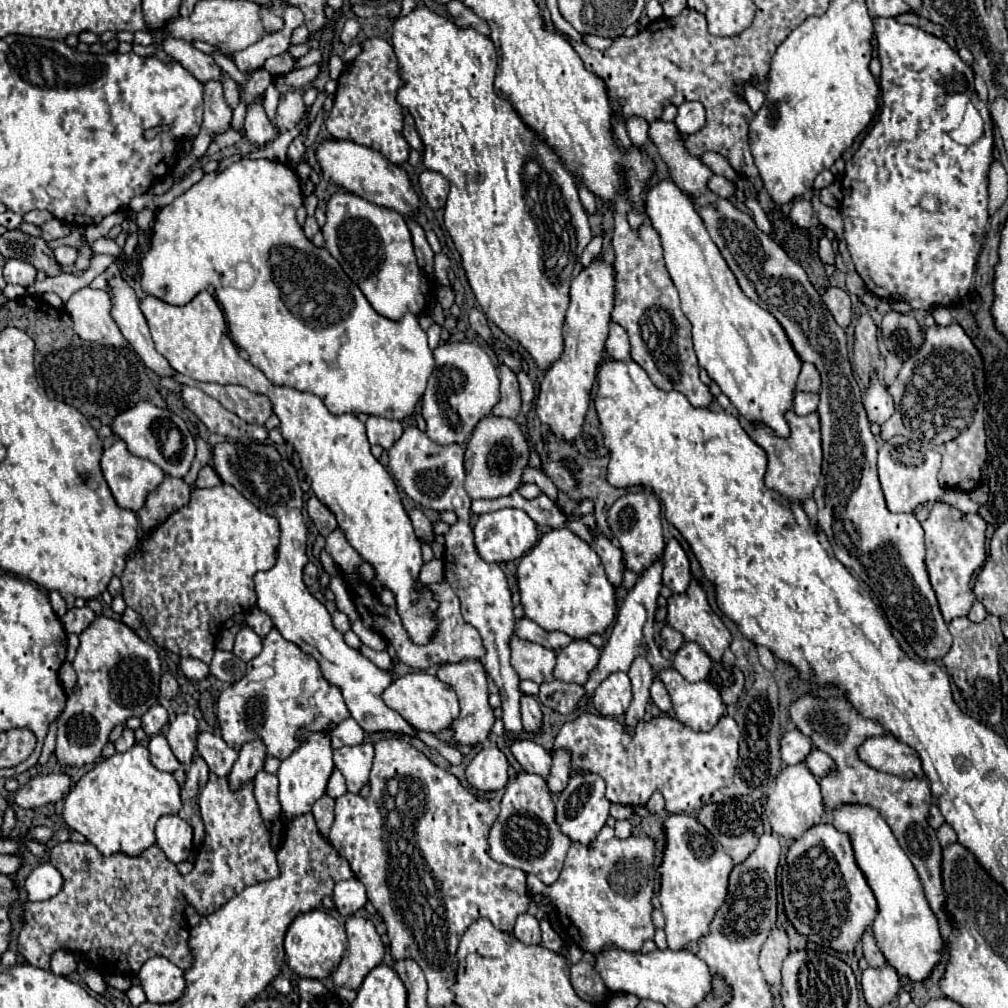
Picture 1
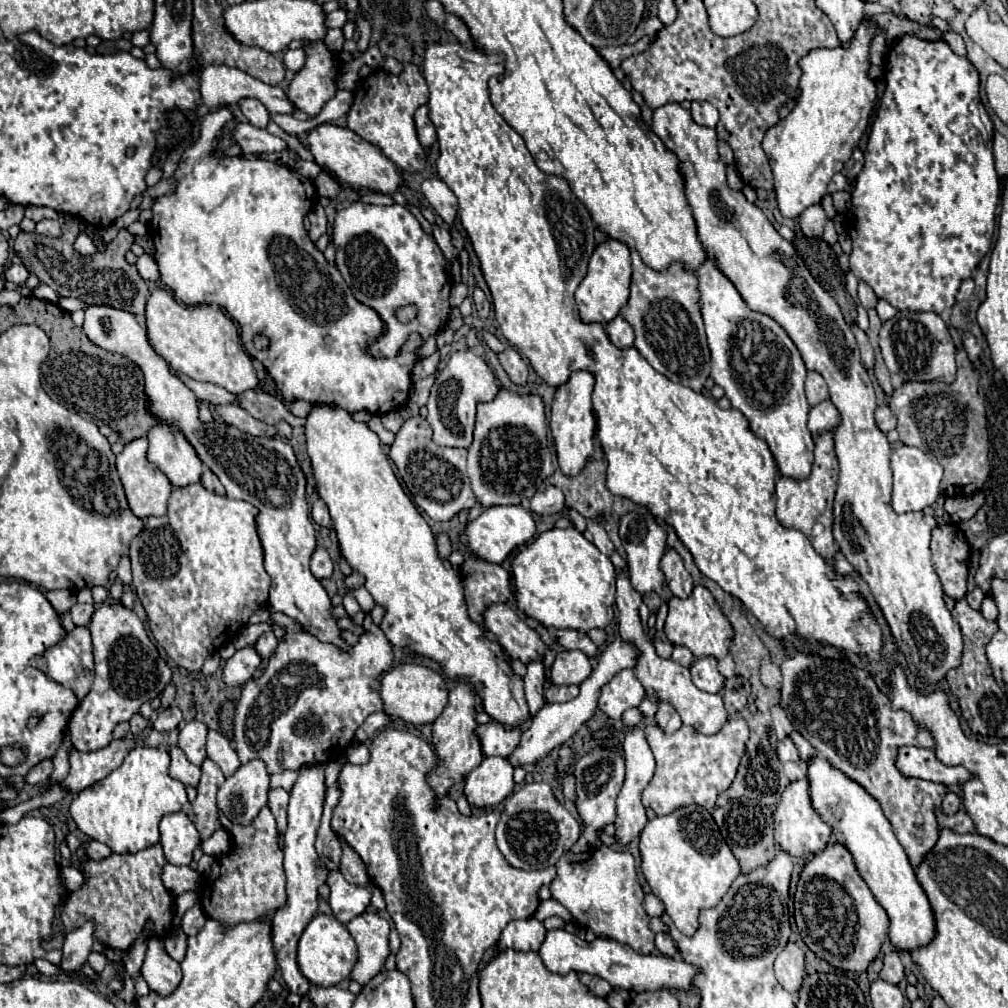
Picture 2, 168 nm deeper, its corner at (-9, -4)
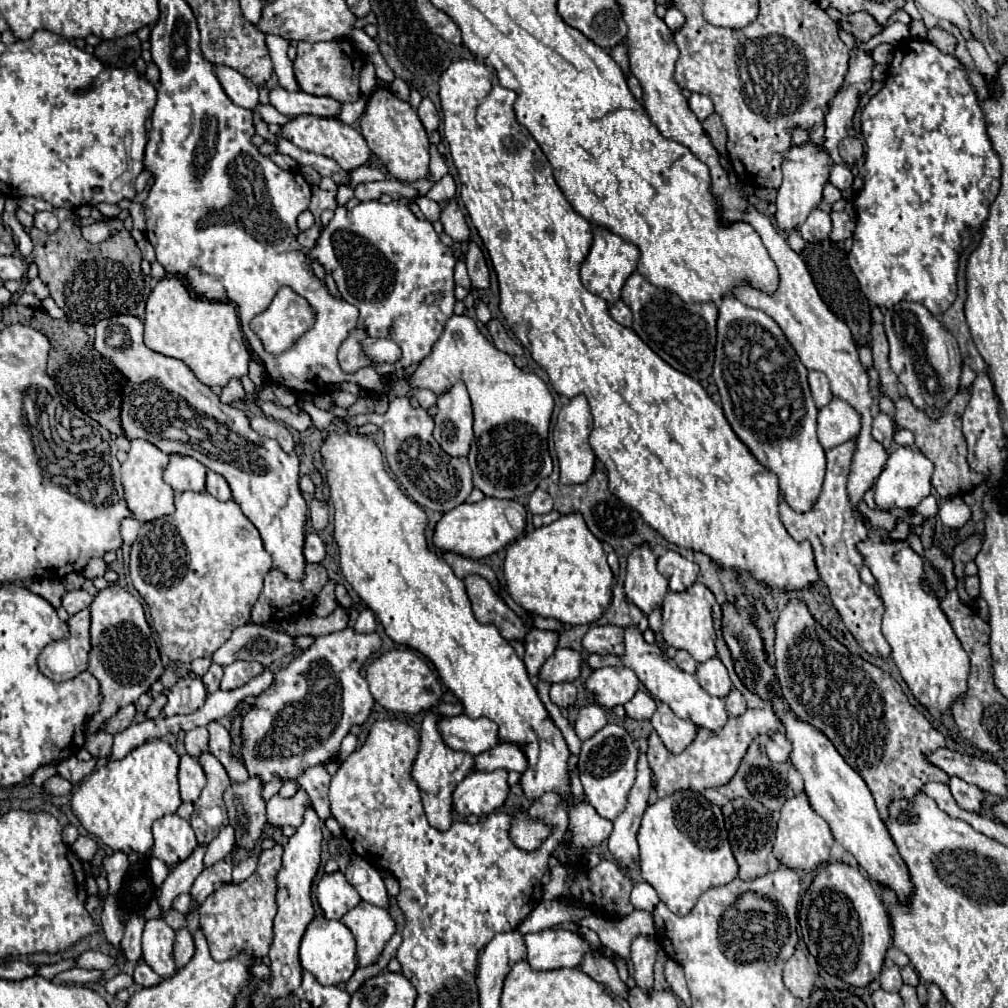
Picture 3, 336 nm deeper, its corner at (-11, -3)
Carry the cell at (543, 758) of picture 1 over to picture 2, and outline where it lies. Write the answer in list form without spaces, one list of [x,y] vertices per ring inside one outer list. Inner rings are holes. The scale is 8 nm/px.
[[[489,722],[475,728],[475,736],[483,746],[483,756],[507,758],[519,744],[519,730],[503,730],[503,726]]]

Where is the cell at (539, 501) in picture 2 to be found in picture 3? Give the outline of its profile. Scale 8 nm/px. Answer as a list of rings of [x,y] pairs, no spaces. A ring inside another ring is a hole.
[[[535,489],[531,493],[531,497],[529,497],[529,505],[527,507],[529,507],[529,511],[533,515],[545,515],[545,513],[549,513],[553,509],[553,499],[551,499],[551,495],[547,491]]]

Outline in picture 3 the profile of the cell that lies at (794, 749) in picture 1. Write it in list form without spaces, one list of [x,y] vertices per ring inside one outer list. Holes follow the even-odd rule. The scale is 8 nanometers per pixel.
[[[773,733],[767,741],[767,755],[773,763],[785,763],[791,755],[791,743],[783,733]]]

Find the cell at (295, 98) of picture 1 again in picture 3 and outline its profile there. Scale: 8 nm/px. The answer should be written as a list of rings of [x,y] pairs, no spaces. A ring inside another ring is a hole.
[[[349,39],[325,41],[325,43],[307,43],[299,41],[297,59],[293,63],[295,79],[299,89],[315,97],[333,97],[339,103],[359,99],[359,71],[363,67],[363,57],[357,53]]]

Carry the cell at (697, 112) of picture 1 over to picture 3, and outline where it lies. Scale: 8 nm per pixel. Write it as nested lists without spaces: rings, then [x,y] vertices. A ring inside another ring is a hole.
[[[693,93],[693,95],[691,95],[691,99],[689,99],[689,109],[699,117],[699,121],[705,121],[709,115],[715,113],[713,101],[711,101],[707,95],[699,95],[699,93]]]

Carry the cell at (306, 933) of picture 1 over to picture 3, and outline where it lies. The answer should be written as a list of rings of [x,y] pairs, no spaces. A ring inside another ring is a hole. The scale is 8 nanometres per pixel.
[[[315,917],[301,941],[301,967],[309,971],[321,985],[347,983],[357,969],[355,939],[351,931],[341,921],[331,921],[327,917]]]

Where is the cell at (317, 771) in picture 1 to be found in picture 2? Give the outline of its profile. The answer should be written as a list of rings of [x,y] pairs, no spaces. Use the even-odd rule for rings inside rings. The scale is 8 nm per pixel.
[[[309,764],[299,768],[299,778],[291,790],[289,800],[289,828],[285,832],[285,876],[287,876],[287,902],[281,906],[273,920],[271,920],[271,940],[277,956],[277,964],[283,972],[283,980],[287,988],[299,996],[309,990],[309,980],[301,974],[297,966],[297,942],[303,934],[305,926],[317,912],[317,890],[325,882],[329,870],[325,868],[323,860],[315,850],[315,836],[319,828],[319,820],[323,814],[323,800],[325,800],[325,766],[323,764]]]

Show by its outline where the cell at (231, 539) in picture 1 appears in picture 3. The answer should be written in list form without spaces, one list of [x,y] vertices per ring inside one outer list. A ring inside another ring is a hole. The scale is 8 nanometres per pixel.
[[[197,491],[177,493],[173,515],[141,525],[129,561],[129,577],[149,605],[165,655],[181,663],[211,657],[237,627],[251,621],[251,609],[269,571],[271,557],[239,503],[217,501]],[[177,533],[185,545],[183,557],[177,557]]]

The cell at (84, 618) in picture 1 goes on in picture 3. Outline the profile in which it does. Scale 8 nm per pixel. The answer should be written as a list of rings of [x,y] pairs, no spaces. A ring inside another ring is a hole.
[[[77,589],[77,591],[69,591],[65,597],[63,597],[63,607],[69,615],[75,615],[79,613],[81,609],[89,607],[93,601],[93,597],[85,591],[85,589]]]

